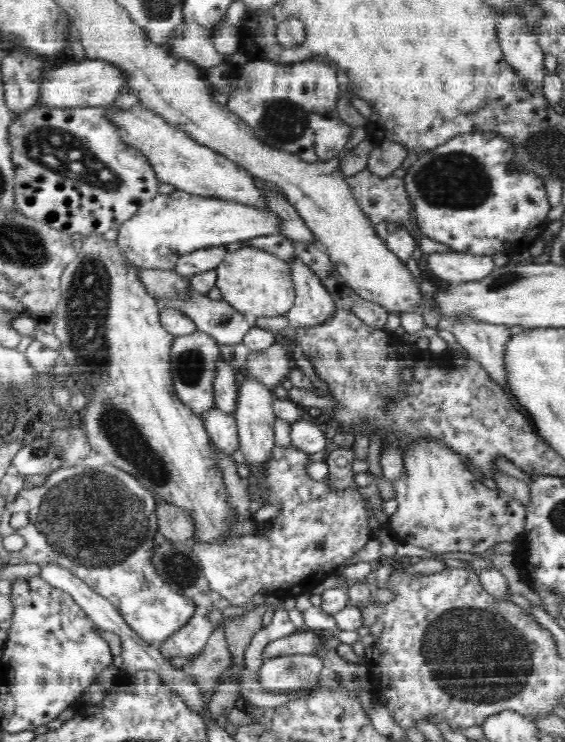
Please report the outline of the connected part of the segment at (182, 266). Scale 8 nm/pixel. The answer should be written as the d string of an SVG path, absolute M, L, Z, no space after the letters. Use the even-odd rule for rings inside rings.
M226 246L194 249L178 258L175 272L186 277L216 269L228 254Z

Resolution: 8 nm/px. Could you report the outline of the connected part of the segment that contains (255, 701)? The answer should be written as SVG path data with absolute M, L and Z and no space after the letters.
M244 667L243 671L239 674L239 685L241 688L240 696L255 707L274 708L275 705L286 704L288 693L290 693L272 693L266 691L260 685L260 681L258 681L258 672L251 671L248 667Z

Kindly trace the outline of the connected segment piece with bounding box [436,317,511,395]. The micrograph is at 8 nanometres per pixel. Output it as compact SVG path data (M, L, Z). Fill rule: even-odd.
M441 317L436 330L452 332L466 356L477 360L510 395L503 366L503 351L511 337L508 327L476 321L472 317Z

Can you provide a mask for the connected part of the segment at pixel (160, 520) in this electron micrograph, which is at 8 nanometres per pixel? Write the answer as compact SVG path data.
M160 502L156 508L158 532L166 541L186 542L195 534L195 523L186 510L168 502Z

